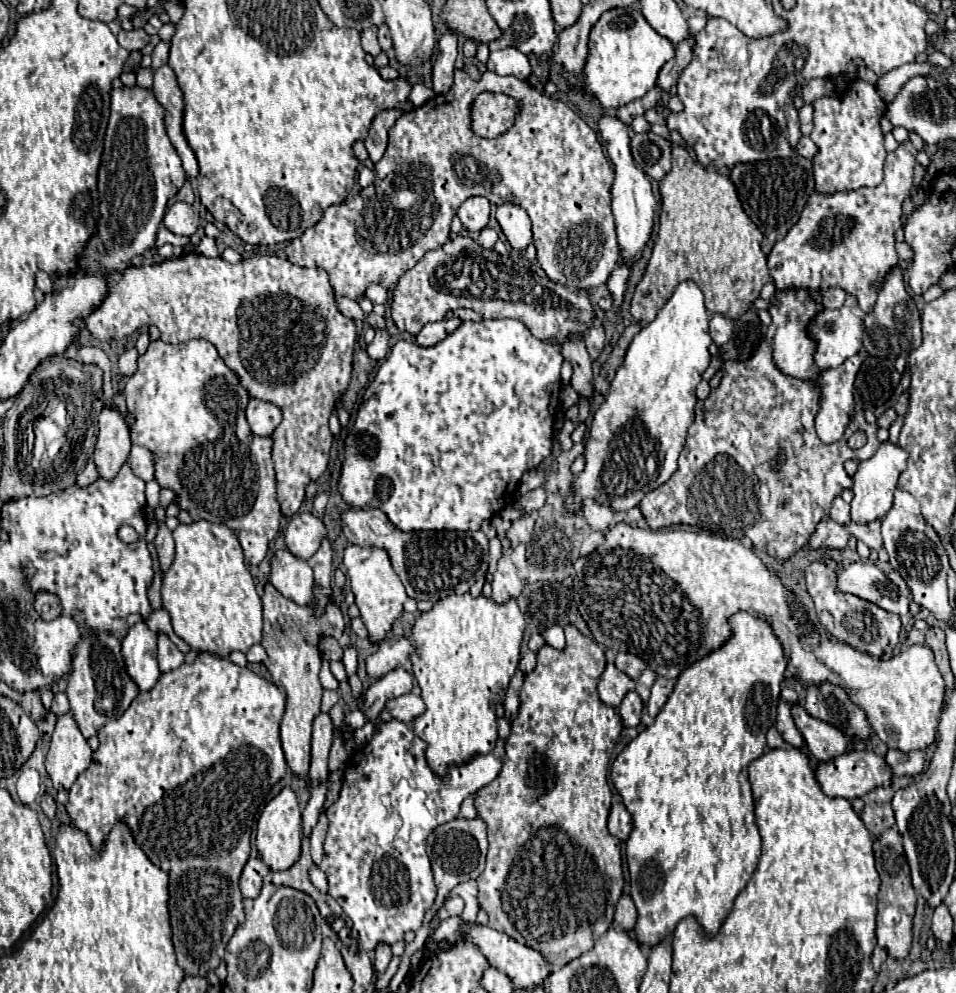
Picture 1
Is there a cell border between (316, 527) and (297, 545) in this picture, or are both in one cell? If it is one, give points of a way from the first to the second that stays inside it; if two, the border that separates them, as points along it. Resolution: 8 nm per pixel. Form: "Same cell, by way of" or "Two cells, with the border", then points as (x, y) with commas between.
Same cell, by way of (302, 531)

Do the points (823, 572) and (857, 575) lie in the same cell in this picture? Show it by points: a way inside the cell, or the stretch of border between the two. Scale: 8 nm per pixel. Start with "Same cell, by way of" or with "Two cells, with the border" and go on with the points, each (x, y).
Two cells, with the border (842, 568), (837, 570), (836, 591), (838, 593), (856, 595), (856, 597), (871, 601), (878, 605), (878, 607), (888, 611)

